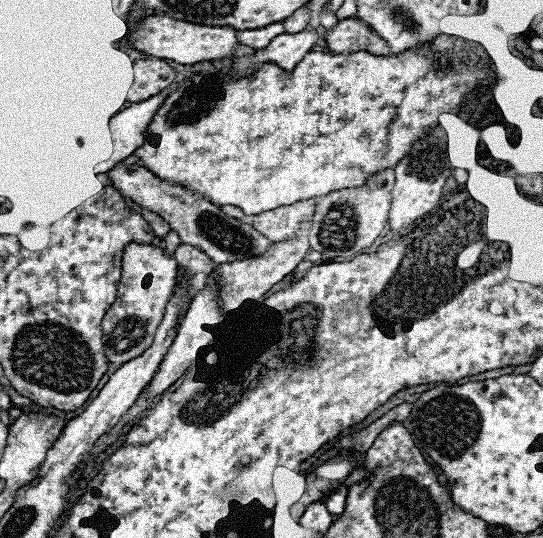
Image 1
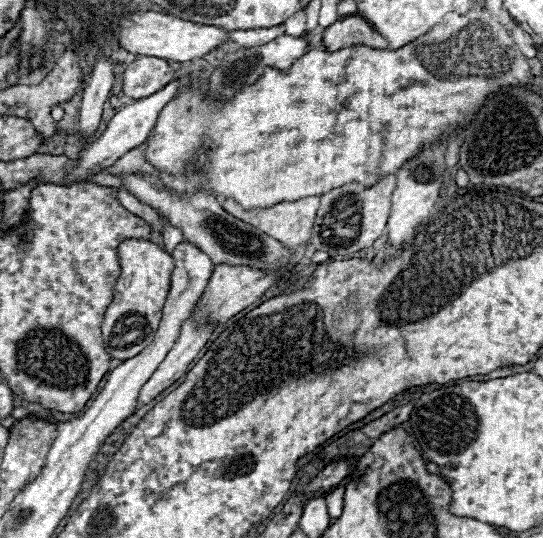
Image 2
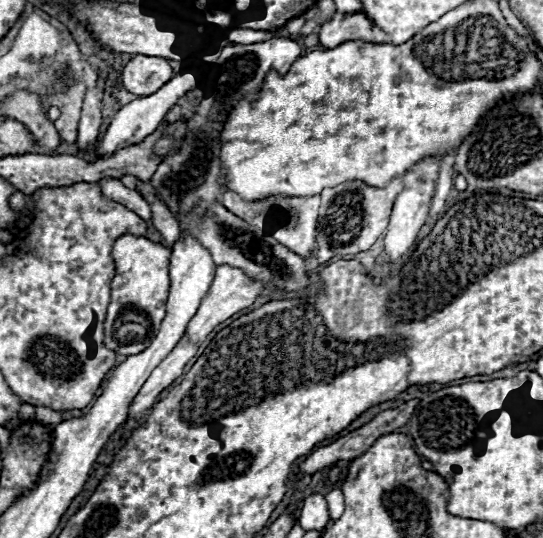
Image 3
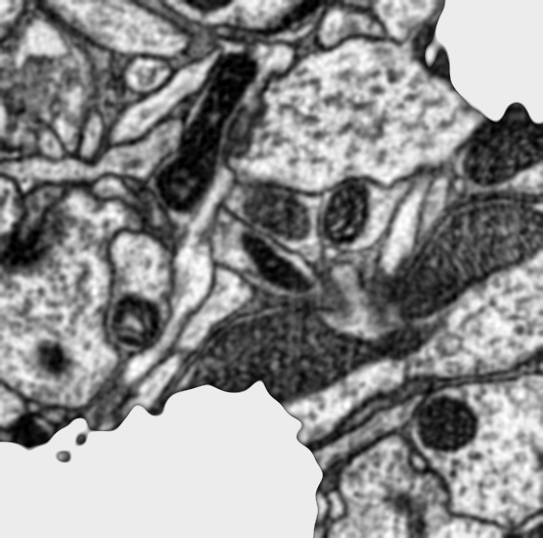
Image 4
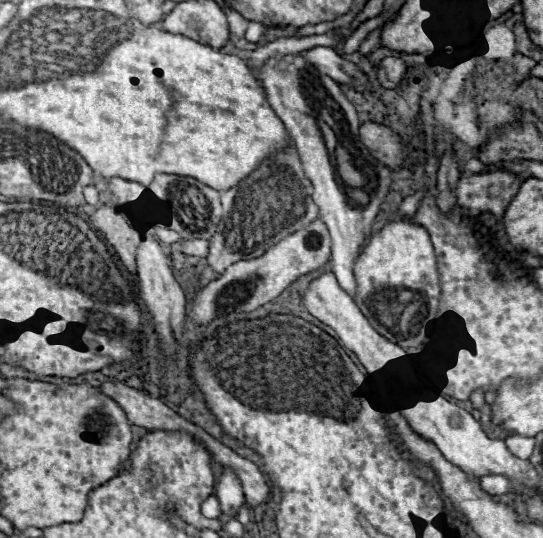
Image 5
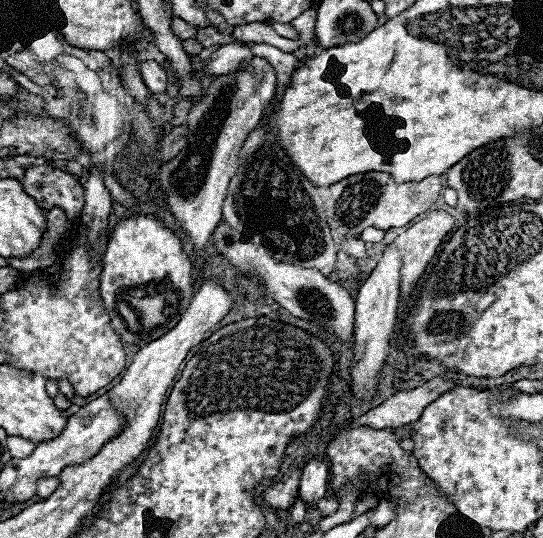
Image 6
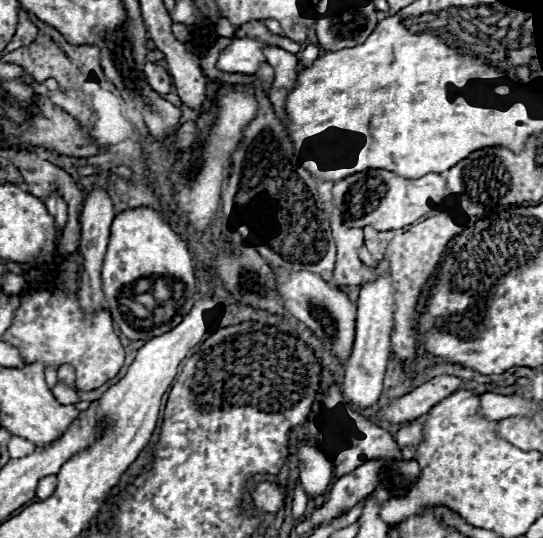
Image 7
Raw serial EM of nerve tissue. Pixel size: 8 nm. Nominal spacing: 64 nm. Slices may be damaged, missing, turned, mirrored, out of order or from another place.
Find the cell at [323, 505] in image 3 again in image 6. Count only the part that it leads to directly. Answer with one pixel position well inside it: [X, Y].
[314, 482]

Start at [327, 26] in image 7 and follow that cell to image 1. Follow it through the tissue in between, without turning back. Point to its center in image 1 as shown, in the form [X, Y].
[350, 35]

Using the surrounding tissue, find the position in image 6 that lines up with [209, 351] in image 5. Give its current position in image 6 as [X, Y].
[333, 351]

